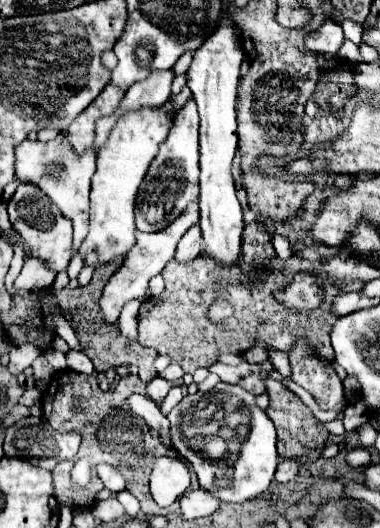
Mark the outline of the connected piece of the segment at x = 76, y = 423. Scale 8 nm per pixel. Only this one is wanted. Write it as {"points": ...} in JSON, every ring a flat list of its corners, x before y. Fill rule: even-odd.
{"points":[[59,370,59,376,55,376,41,400,43,414,47,422,57,432,77,432,81,434,81,446,79,456,85,456,89,460,101,460,111,462,127,480,127,490,137,496,141,502,141,508,153,508,153,498,149,492,149,472,153,466,153,456,157,456,157,440,151,438,149,426,135,416,127,406,125,400,129,394,147,394,147,382,143,382,139,376,127,376,121,378,121,382,111,390,103,392,95,380,95,376,85,376,73,370],[71,390,77,390,77,396,83,398,83,408,77,414,71,414]]}

